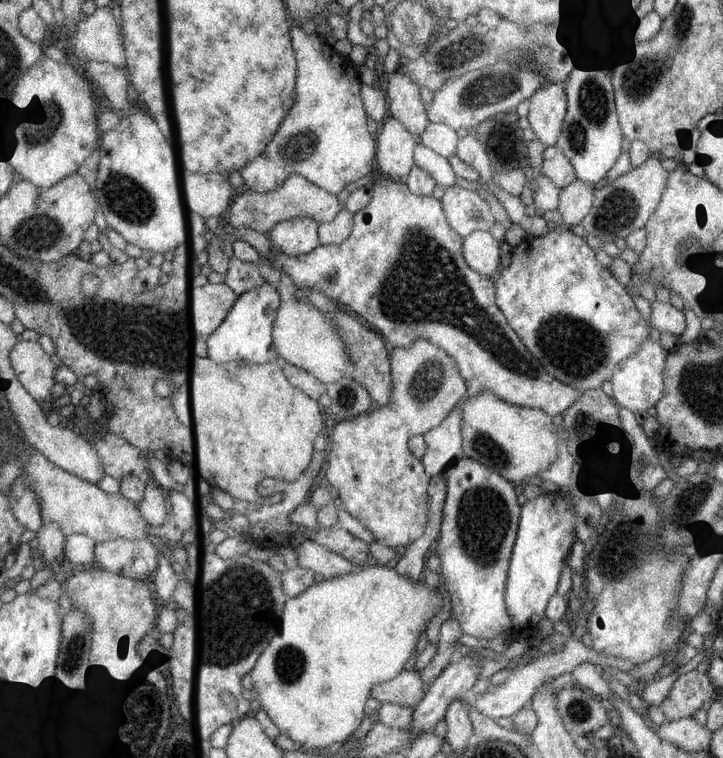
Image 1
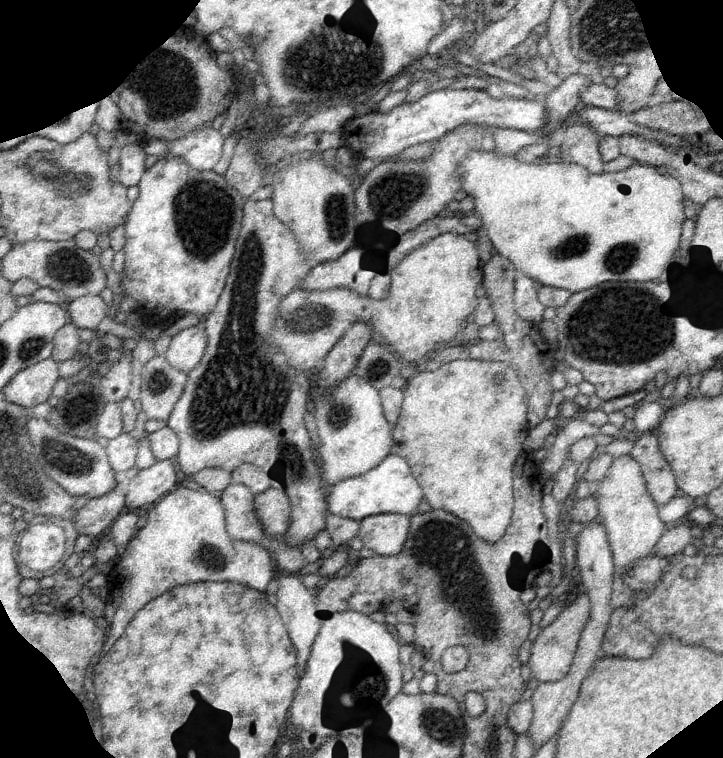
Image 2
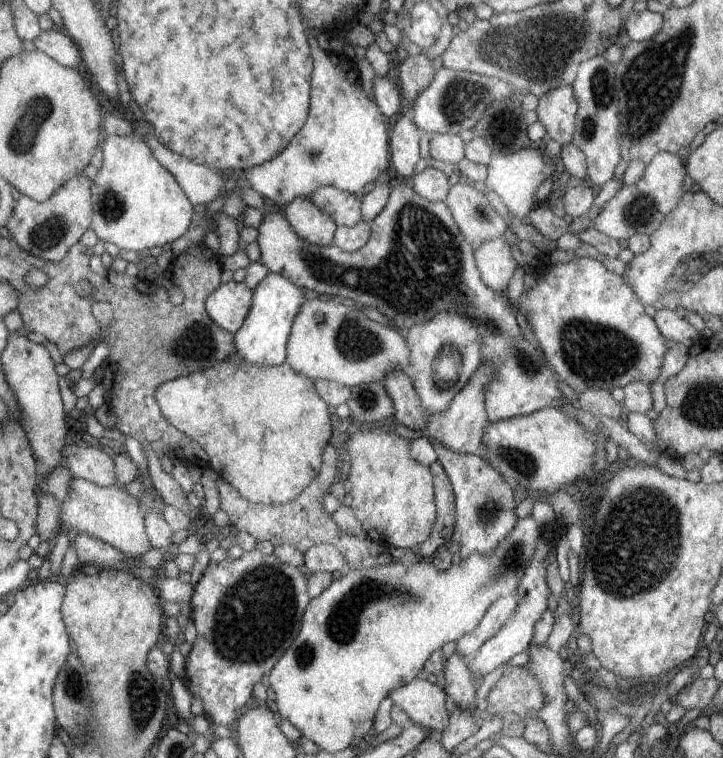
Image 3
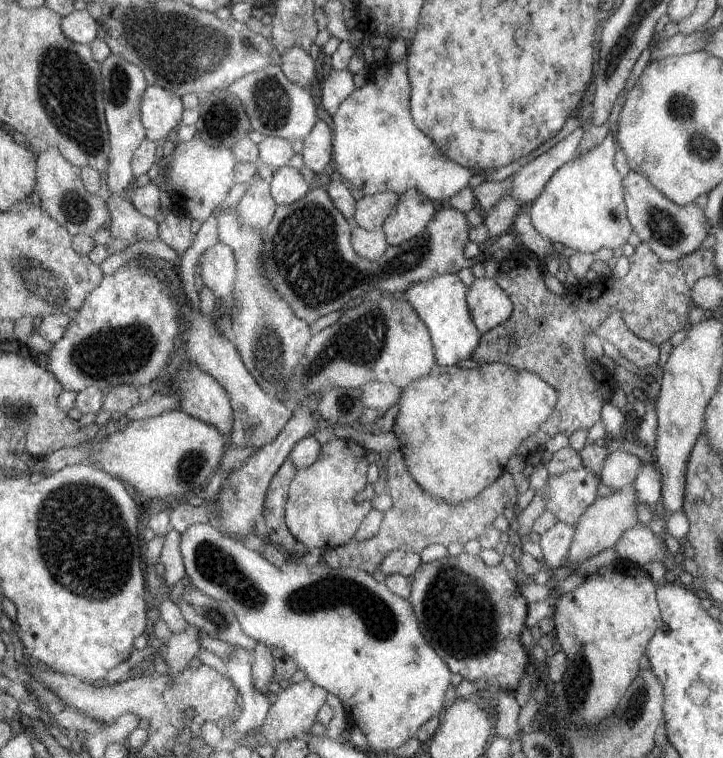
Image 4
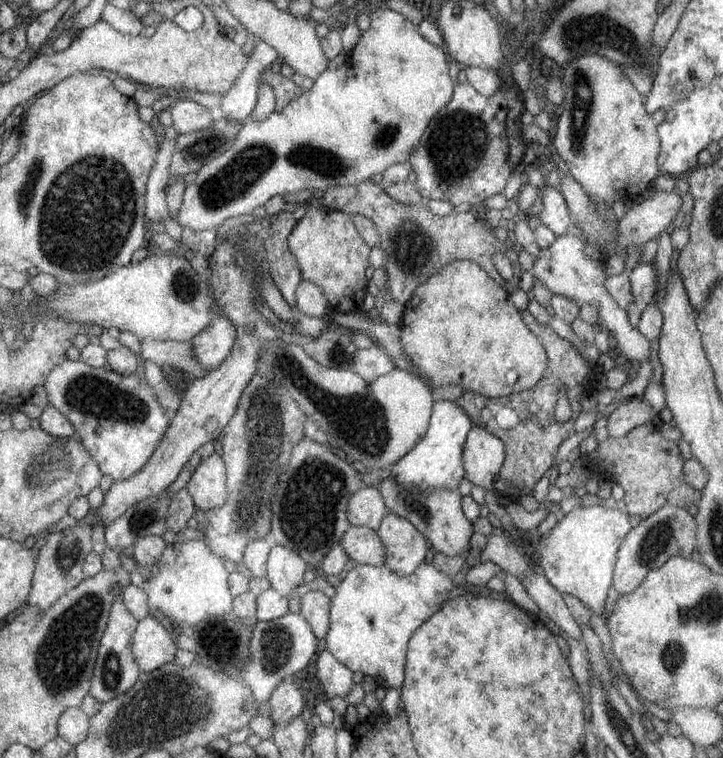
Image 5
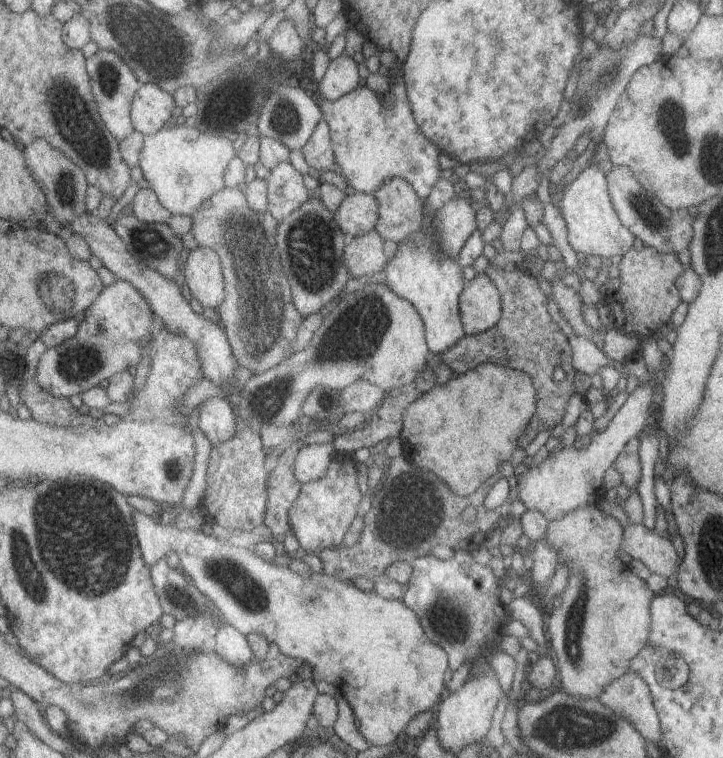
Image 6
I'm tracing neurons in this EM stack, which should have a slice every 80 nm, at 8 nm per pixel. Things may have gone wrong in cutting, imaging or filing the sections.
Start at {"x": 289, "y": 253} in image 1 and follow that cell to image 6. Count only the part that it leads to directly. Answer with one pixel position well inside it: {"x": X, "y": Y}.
{"x": 401, "y": 211}

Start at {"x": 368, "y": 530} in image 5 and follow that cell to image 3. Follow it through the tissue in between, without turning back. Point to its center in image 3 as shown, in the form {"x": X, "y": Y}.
{"x": 346, "y": 210}

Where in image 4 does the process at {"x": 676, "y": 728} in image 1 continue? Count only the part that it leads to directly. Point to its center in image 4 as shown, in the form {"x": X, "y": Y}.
{"x": 16, "y": 757}

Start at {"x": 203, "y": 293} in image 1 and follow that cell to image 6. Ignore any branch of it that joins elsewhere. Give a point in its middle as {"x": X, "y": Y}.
{"x": 480, "y": 308}

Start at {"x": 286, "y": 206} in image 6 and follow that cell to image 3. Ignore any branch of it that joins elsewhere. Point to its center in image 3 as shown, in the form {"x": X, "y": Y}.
{"x": 433, "y": 186}

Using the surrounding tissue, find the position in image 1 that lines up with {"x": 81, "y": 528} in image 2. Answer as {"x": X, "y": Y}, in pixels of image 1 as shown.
{"x": 406, "y": 65}

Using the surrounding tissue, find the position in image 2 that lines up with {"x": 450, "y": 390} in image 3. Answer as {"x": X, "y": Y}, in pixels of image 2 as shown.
{"x": 317, "y": 301}

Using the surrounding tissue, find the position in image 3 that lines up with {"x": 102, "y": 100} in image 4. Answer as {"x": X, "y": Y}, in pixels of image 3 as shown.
{"x": 620, "y": 100}

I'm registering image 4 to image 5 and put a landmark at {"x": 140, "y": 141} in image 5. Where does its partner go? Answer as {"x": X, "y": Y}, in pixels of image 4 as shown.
{"x": 135, "y": 614}

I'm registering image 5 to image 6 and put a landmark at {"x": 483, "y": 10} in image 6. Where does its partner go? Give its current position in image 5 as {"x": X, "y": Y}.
{"x": 478, "y": 750}

